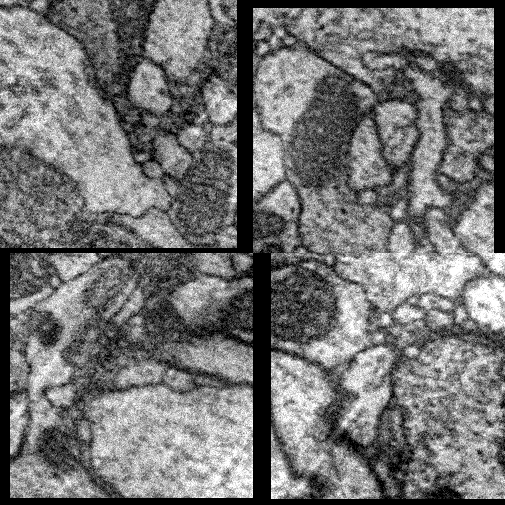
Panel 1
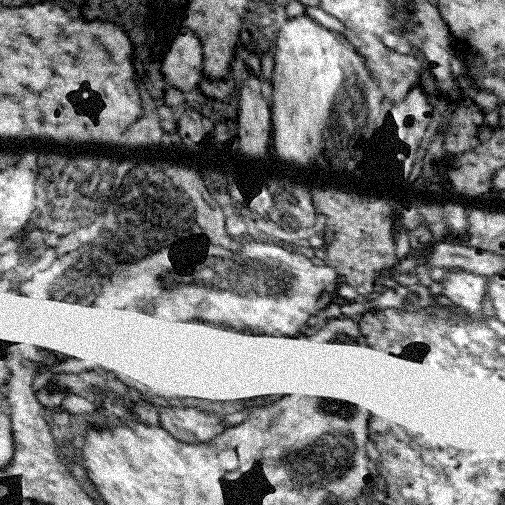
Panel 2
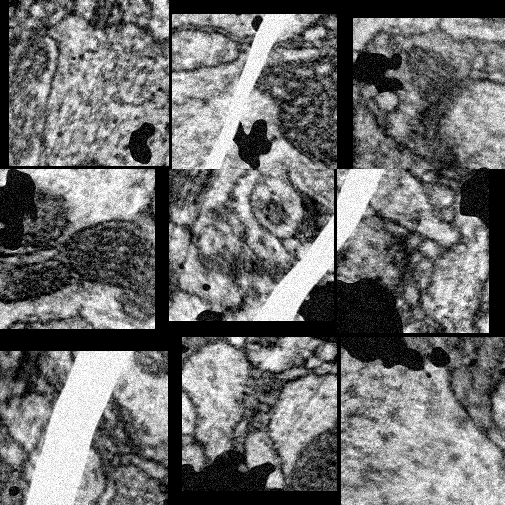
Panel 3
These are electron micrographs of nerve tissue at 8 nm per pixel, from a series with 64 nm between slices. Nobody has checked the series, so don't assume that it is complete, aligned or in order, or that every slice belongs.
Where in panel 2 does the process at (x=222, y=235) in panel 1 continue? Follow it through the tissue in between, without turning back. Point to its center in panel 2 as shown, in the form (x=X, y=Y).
(x=259, y=202)

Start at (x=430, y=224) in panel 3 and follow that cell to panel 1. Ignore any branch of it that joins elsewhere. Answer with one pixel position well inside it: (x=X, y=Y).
(x=368, y=170)

